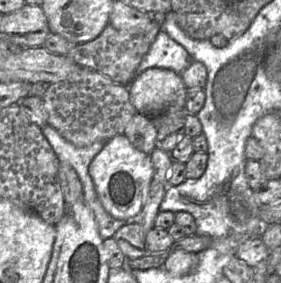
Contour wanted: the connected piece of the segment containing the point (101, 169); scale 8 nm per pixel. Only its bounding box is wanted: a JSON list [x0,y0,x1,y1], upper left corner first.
[89,134,154,221]

